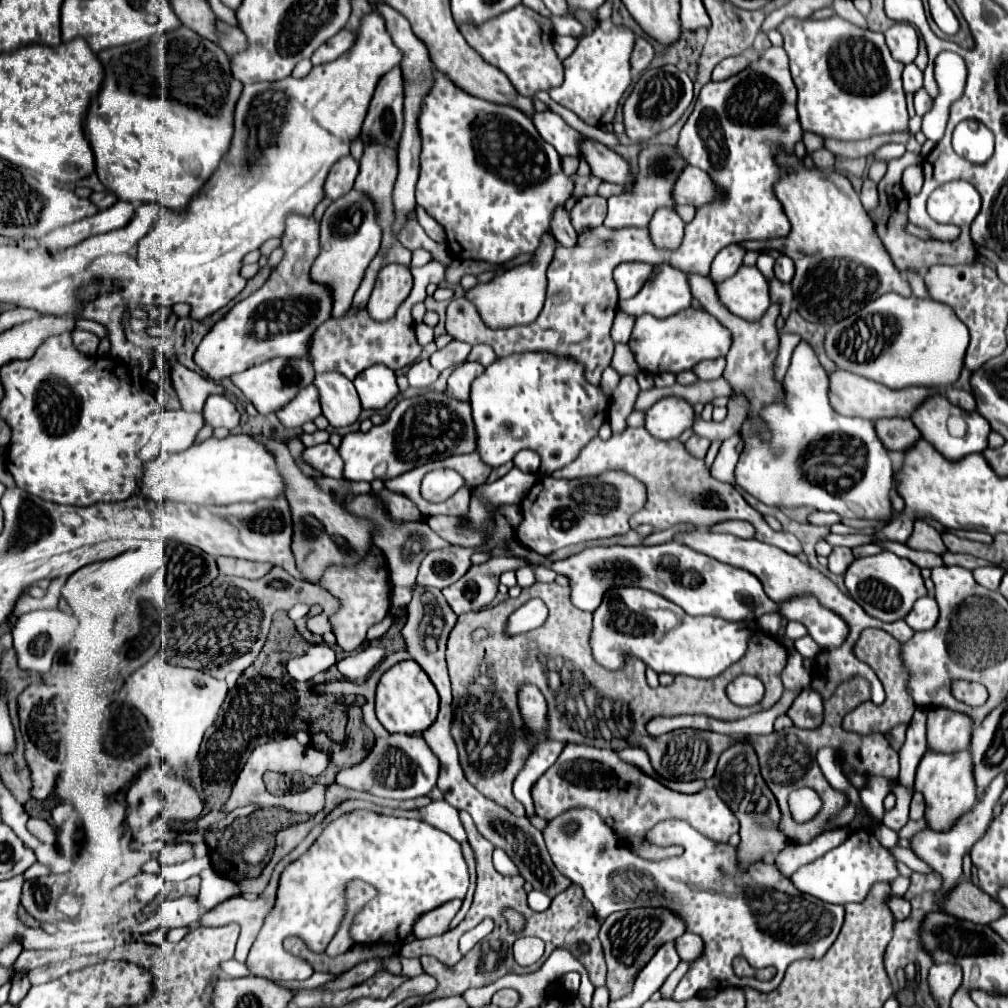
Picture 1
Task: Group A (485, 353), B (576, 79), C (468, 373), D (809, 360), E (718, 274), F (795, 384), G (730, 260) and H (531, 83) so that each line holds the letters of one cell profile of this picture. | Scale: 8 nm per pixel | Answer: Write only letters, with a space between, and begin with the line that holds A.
A
B
C
D F
E G
H

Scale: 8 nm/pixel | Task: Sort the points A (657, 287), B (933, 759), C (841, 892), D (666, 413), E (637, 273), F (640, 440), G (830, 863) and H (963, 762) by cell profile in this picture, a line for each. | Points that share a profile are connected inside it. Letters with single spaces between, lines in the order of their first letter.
A
B H
C G
D
E
F

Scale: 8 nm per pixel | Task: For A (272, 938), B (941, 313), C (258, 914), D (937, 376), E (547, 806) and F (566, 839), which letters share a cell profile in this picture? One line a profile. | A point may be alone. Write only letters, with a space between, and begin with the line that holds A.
A
B D
C
E
F

